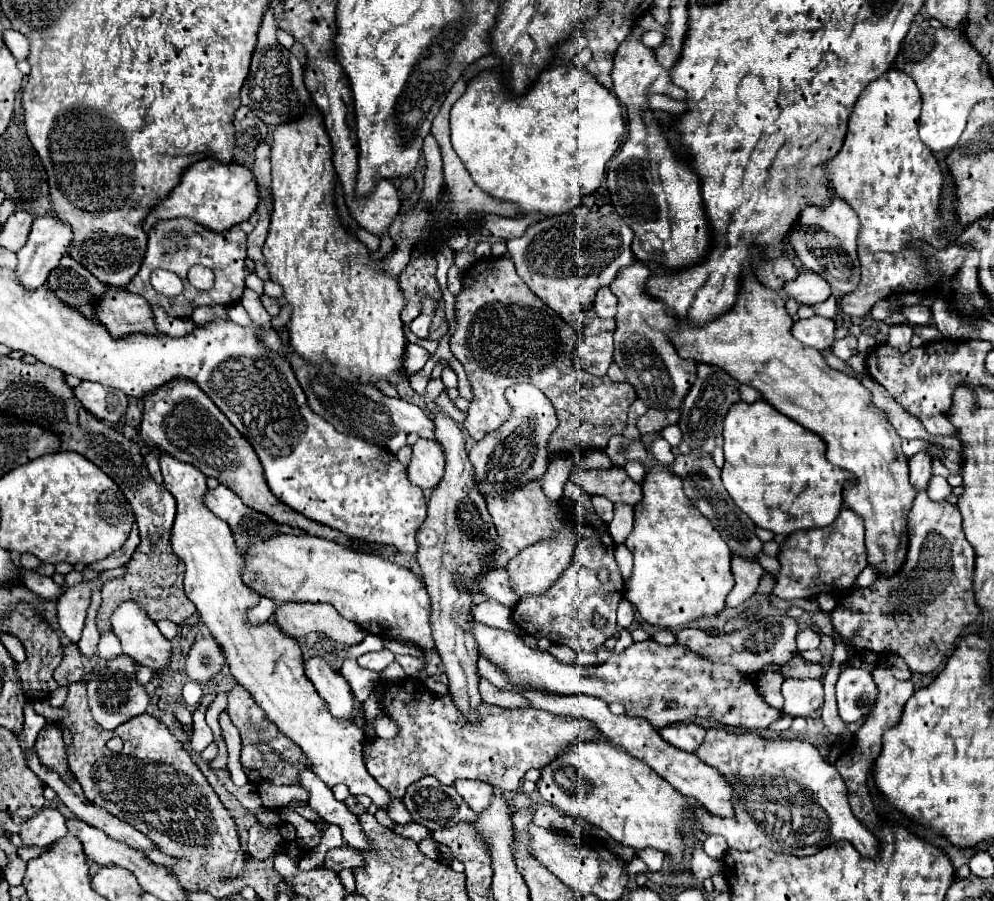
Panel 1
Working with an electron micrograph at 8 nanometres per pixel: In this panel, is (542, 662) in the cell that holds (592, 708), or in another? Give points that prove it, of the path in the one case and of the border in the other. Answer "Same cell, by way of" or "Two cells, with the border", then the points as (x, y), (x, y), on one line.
Two cells, with the border (530, 689), (548, 692), (550, 695), (557, 696), (585, 694), (585, 696), (597, 697), (608, 704)

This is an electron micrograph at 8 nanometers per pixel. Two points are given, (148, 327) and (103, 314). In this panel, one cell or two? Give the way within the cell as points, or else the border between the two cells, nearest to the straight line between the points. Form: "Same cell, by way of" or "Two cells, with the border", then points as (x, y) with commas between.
Same cell, by way of (114, 325)

